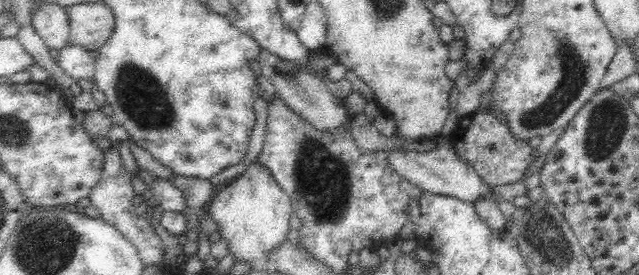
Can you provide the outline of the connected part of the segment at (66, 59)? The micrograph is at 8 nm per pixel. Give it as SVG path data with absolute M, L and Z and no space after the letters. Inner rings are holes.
M65 44L59 51L56 62L75 81L81 79L94 79L95 58L91 57L89 50L81 45Z

